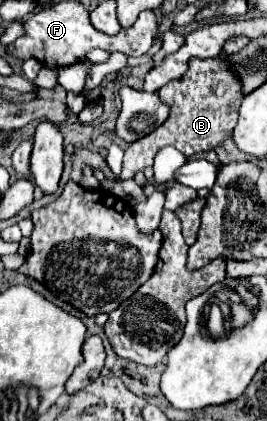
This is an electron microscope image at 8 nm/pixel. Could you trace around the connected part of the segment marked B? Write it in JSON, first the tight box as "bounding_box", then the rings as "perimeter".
{"bounding_box":[122,54,244,178],"perimeter":[[[218,54],[214,58],[192,58],[188,62],[188,72],[168,82],[158,90],[160,100],[170,106],[170,114],[162,126],[158,126],[152,134],[132,142],[124,154],[124,168],[122,178],[132,178],[138,170],[144,170],[152,166],[152,160],[158,152],[158,148],[174,146],[184,156],[192,156],[200,150],[212,150],[220,146],[226,138],[232,138],[232,130],[238,122],[238,106],[244,98],[242,82],[238,74],[232,70],[234,66],[226,58],[226,54]]]}

